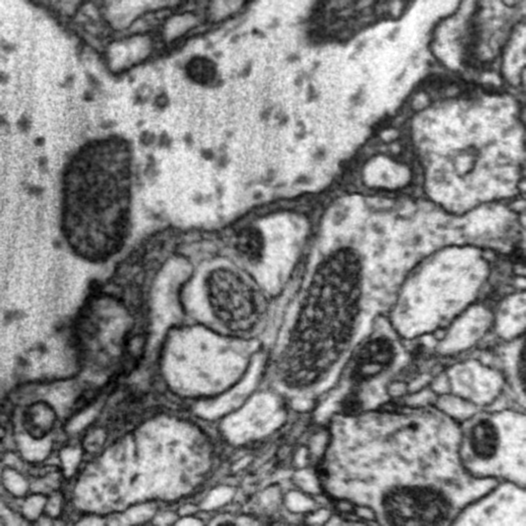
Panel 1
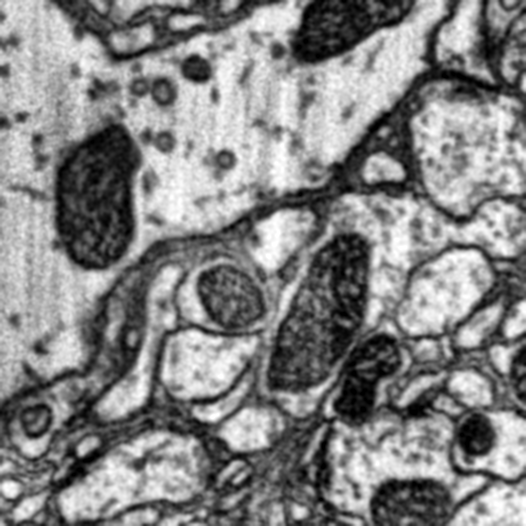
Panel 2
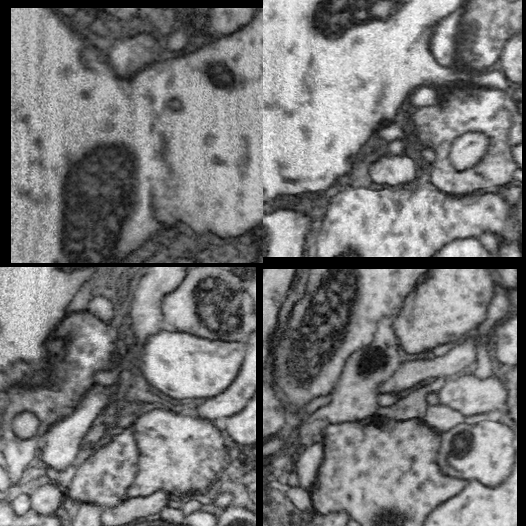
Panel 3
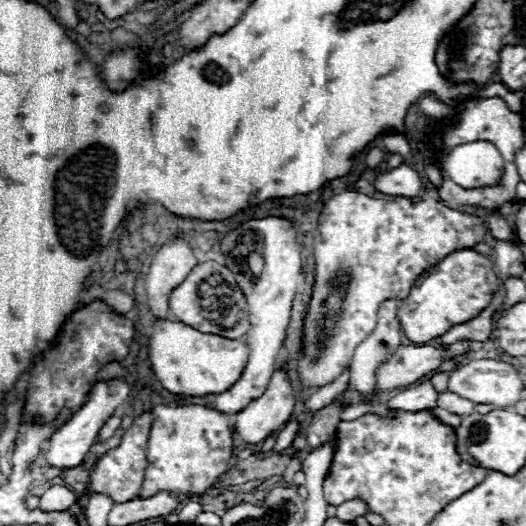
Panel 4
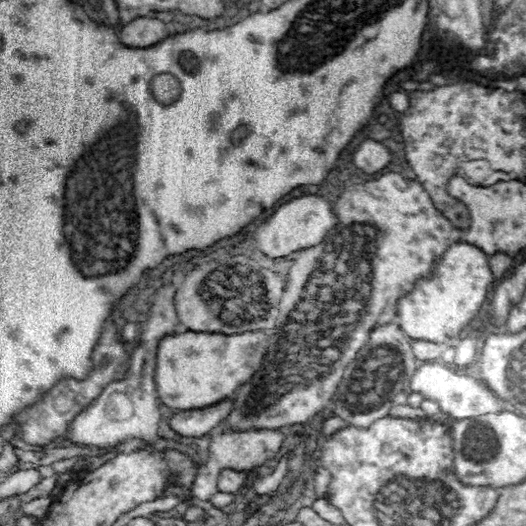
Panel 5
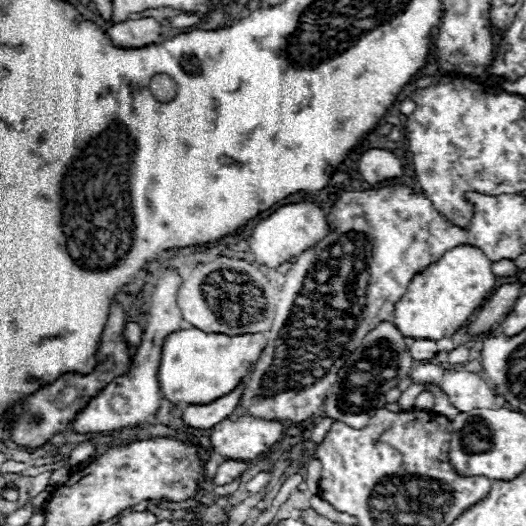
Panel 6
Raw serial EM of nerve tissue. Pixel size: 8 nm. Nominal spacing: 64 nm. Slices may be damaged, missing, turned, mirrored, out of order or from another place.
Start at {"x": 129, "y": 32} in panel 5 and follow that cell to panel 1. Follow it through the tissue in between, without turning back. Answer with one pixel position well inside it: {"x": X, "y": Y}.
{"x": 122, "y": 56}

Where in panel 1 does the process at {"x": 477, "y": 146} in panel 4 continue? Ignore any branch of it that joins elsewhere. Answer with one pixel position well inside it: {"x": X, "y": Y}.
{"x": 464, "y": 162}

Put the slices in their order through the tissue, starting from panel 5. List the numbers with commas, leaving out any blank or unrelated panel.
5, 6, 2, 1, 3, 4

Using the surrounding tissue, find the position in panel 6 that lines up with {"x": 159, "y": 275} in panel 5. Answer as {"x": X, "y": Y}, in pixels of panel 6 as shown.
{"x": 163, "y": 275}

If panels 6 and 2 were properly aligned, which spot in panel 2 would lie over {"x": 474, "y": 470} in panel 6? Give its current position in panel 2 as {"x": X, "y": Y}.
{"x": 474, "y": 470}

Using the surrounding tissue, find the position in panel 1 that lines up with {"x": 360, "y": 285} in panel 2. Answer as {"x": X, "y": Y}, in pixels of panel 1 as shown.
{"x": 356, "y": 294}

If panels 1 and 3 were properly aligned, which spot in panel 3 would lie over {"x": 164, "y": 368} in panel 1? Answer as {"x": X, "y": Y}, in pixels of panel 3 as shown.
{"x": 152, "y": 374}

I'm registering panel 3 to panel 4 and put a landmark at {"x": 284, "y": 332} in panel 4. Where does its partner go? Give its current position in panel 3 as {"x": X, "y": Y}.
{"x": 277, "y": 340}

